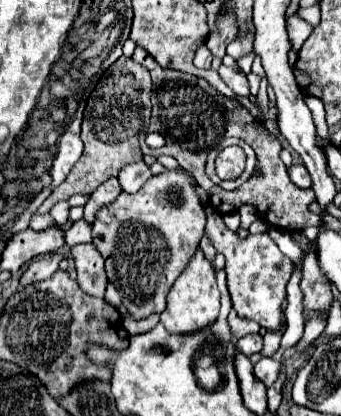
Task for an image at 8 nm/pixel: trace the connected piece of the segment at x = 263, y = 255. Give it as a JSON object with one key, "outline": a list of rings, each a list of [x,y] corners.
{"outline":[[[207,207],[207,227],[205,233],[209,235],[217,253],[223,253],[227,259],[227,287],[233,299],[233,309],[237,315],[245,319],[253,319],[265,329],[279,329],[281,325],[281,301],[285,297],[285,285],[293,273],[293,263],[285,257],[275,241],[267,233],[251,233],[241,239],[235,231],[227,229],[217,209]]]}

